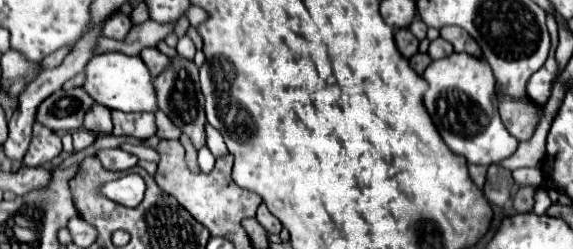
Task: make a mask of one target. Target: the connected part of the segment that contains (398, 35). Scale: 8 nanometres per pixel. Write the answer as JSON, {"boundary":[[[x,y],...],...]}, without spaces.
{"boundary":[[[397,29],[395,31],[395,43],[397,43],[397,49],[401,51],[401,55],[407,59],[411,55],[415,55],[419,49],[419,39],[409,29]]]}

